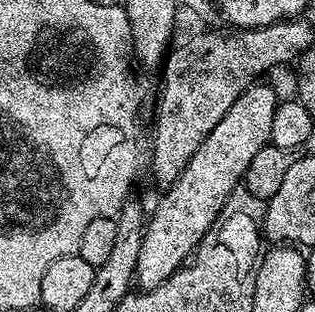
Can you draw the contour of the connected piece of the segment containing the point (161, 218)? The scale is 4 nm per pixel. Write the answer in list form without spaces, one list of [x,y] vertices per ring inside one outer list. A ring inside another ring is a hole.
[[[254,82],[230,106],[230,110],[206,134],[206,142],[194,150],[194,158],[182,170],[178,182],[174,182],[163,193],[160,205],[151,209],[144,229],[142,254],[138,254],[136,280],[141,289],[153,288],[170,279],[195,253],[200,239],[210,230],[210,226],[220,217],[226,198],[241,187],[246,166],[250,166],[254,154],[270,142],[270,125],[274,123],[274,110],[278,95],[268,84]]]

